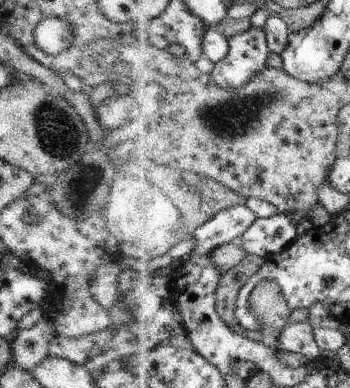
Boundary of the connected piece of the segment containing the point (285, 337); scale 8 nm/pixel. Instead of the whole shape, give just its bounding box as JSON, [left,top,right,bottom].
[280,320,324,362]

